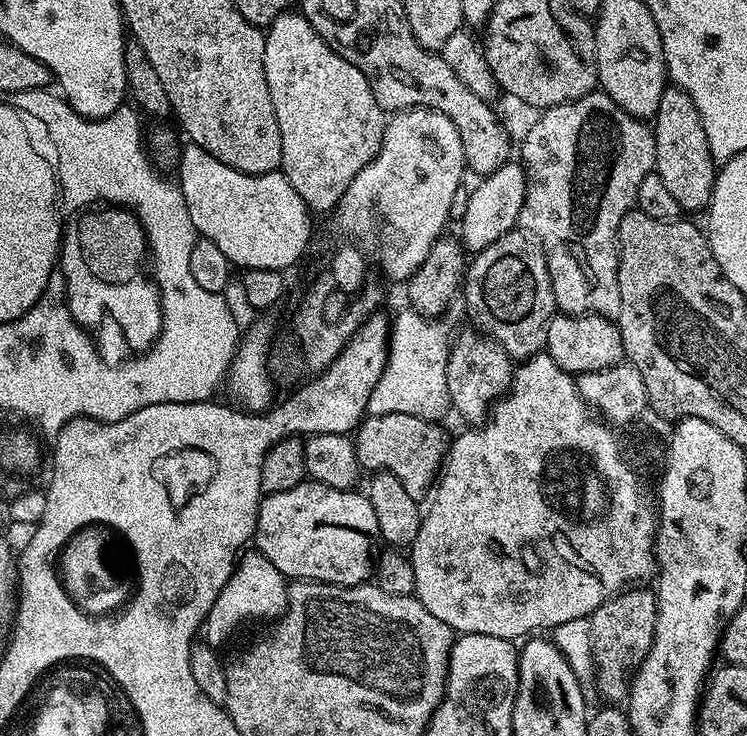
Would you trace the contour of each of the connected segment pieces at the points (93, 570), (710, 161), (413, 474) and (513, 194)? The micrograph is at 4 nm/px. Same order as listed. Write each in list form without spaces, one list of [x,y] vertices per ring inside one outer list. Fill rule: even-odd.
[[[83,521],[77,528],[72,528],[72,532],[52,548],[52,560],[48,560],[48,565],[56,586],[72,608],[96,618],[100,618],[100,608],[124,602],[124,598],[133,600],[143,589],[138,546],[126,540],[122,529],[108,528],[99,521]]]
[[[675,86],[665,87],[662,102],[654,117],[654,135],[656,137],[656,171],[662,183],[677,200],[685,213],[703,213],[712,201],[712,191],[716,185],[718,161],[712,156],[706,130],[702,126],[702,114],[694,106],[694,98]]]
[[[391,412],[381,416],[368,416],[360,421],[354,432],[357,460],[361,469],[394,474],[394,478],[398,478],[398,482],[402,482],[402,486],[406,489],[406,494],[410,494],[410,498],[414,498],[417,502],[423,501],[423,496],[427,497],[430,489],[437,483],[442,472],[444,457],[448,455],[450,436],[447,436],[440,427],[439,423],[410,414]]]
[[[509,162],[502,165],[497,172],[483,177],[479,183],[476,189],[473,187],[468,193],[466,214],[459,225],[460,232],[458,231],[465,249],[472,254],[498,242],[498,238],[517,227],[528,189],[528,177],[523,163]]]

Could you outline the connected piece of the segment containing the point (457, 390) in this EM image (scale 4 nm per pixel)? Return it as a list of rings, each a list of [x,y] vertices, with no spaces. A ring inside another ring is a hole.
[[[479,330],[471,331],[457,331],[451,341],[446,366],[446,386],[454,412],[462,419],[469,420],[469,425],[476,426],[489,415],[492,405],[511,388],[514,364],[495,340],[489,340]]]

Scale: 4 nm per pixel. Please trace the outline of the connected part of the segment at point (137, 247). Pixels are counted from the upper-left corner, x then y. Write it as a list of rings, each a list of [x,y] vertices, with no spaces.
[[[100,206],[88,210],[76,224],[76,244],[80,247],[80,256],[84,259],[84,268],[96,280],[84,280],[80,288],[76,288],[66,296],[70,314],[77,324],[92,337],[99,353],[107,364],[113,366],[123,364],[137,354],[143,354],[152,347],[152,343],[160,336],[162,326],[162,306],[160,290],[155,279],[144,269],[144,259],[149,259],[148,240],[144,237],[144,227],[139,218],[126,208],[119,206]]]

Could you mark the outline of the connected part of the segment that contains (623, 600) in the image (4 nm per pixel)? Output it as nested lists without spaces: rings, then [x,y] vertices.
[[[632,586],[623,592],[618,592],[612,596],[606,602],[602,602],[602,606],[598,606],[598,610],[594,610],[590,617],[590,623],[592,626],[592,667],[594,669],[594,688],[597,688],[602,695],[605,696],[605,701],[608,702],[620,702],[627,697],[629,687],[632,683],[632,678],[636,674],[636,669],[639,668],[640,663],[646,658],[646,654],[650,650],[652,645],[652,639],[654,638],[654,626],[656,625],[656,593],[655,591],[649,590],[648,592],[644,586]]]

